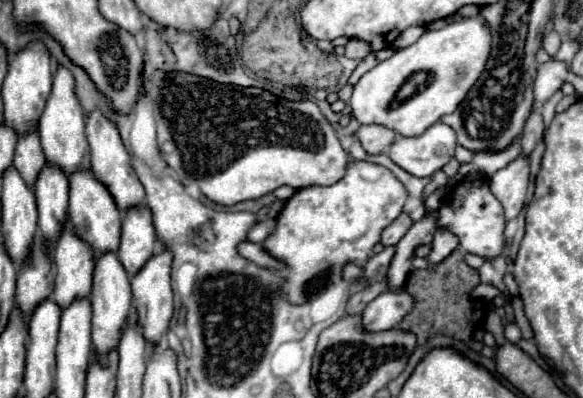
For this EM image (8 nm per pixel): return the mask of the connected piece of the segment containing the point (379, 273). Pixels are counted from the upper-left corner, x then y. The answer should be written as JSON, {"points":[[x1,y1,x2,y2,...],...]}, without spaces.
{"points":[[387,246,387,248,383,248,383,252,379,252,379,254,369,258,369,262,365,264,365,278,369,280,369,284,381,282,387,276,387,270,389,270,389,264,393,260,393,254,395,254,395,248]]}

